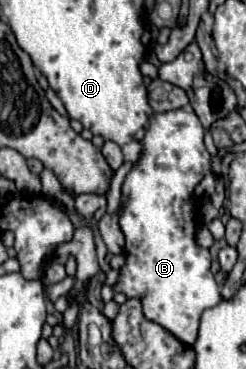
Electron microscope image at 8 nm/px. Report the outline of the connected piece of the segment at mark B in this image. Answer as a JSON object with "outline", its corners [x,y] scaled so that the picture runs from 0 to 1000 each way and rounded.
{"outline":[[[720,293],[720,298],[695,298],[695,304],[663,304],[663,309],[622,309],[614,325],[598,331],[598,341],[589,341],[589,369],[581,369],[581,379],[573,379],[573,396],[581,396],[573,428],[565,428],[565,439],[533,455],[533,466],[516,472],[516,482],[508,482],[508,493],[500,493],[500,515],[492,515],[492,526],[516,531],[508,547],[500,547],[492,564],[484,564],[484,618],[492,618],[492,629],[500,629],[500,640],[508,640],[508,672],[500,672],[508,721],[492,726],[484,759],[476,759],[476,770],[459,775],[467,791],[500,791],[516,808],[565,808],[565,813],[581,818],[581,851],[589,851],[598,867],[638,873],[638,878],[663,883],[679,900],[695,900],[711,916],[728,916],[728,927],[768,932],[768,938],[776,938],[776,932],[793,927],[793,916],[801,916],[817,846],[825,846],[833,835],[858,835],[858,829],[874,829],[874,824],[890,824],[890,818],[907,813],[907,808],[898,808],[898,791],[890,791],[890,775],[882,775],[882,764],[874,764],[874,753],[866,753],[866,743],[858,743],[858,732],[850,732],[850,726],[858,726],[858,688],[850,688],[841,672],[817,672],[817,667],[801,661],[801,623],[809,623],[809,612],[817,612],[817,580],[809,580],[809,564],[801,564],[801,553],[793,553],[785,520],[793,520],[793,509],[809,504],[809,493],[858,466],[858,423],[850,423],[850,412],[841,412],[841,401],[833,401],[833,390],[825,390],[825,363],[833,363],[833,352],[825,352],[809,320],[793,314],[785,298],[760,298],[760,293]]]}

